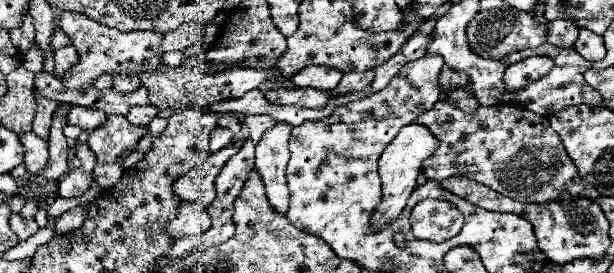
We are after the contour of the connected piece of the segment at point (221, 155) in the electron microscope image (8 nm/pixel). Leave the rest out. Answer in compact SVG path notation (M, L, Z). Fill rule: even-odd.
M231 143L223 147L219 153L209 155L201 165L185 173L185 177L179 177L173 185L175 195L181 201L201 201L203 205L209 205L215 199L215 177L223 169L223 165L239 151L239 143Z

